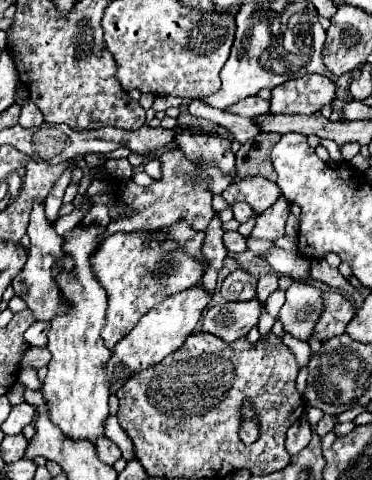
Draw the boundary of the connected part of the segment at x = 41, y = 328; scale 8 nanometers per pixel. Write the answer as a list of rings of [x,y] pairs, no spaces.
[[[35,322],[35,324],[25,332],[27,344],[29,344],[29,346],[45,346],[49,328],[51,328],[49,322]]]

